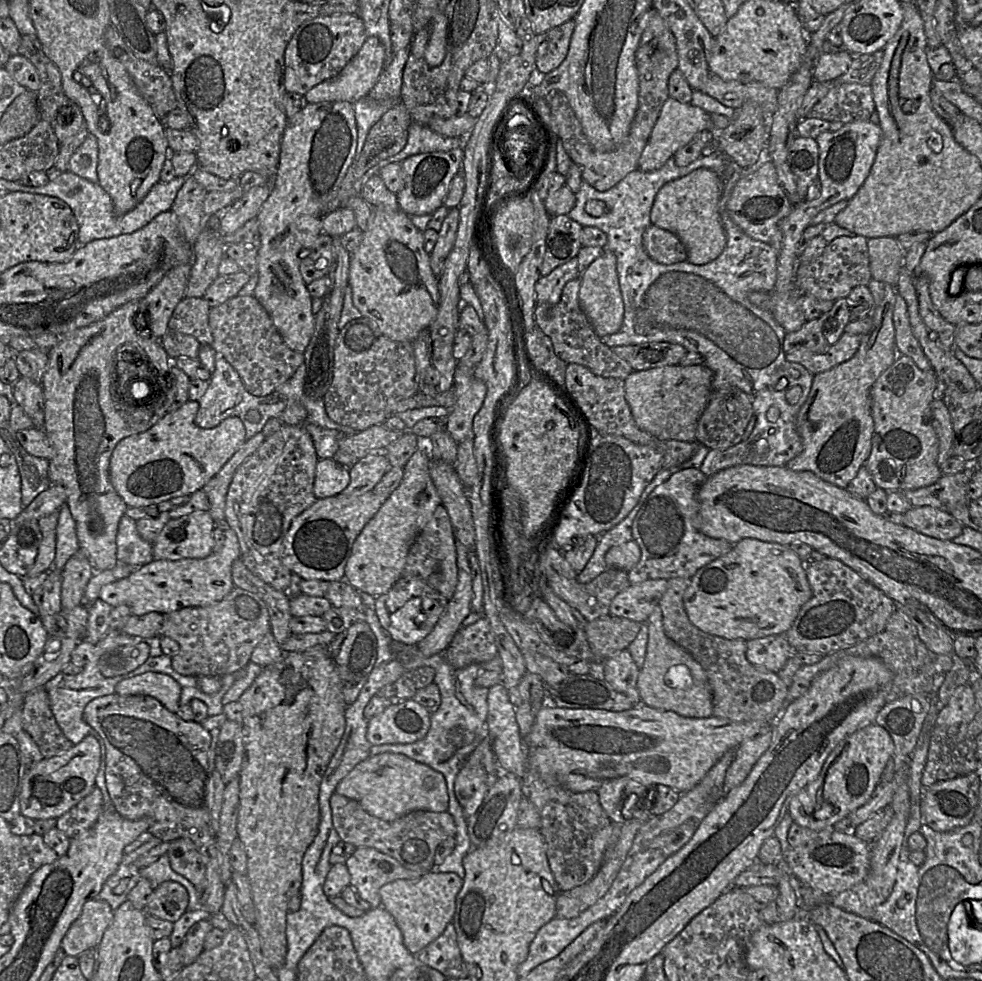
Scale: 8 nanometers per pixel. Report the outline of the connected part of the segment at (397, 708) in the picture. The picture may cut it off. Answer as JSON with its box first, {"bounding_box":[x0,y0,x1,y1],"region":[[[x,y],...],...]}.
{"bounding_box":[366,699,431,746],"region":[[[413,699],[393,701],[382,713],[368,720],[366,737],[372,746],[414,743],[426,736],[430,719],[431,713]]]}

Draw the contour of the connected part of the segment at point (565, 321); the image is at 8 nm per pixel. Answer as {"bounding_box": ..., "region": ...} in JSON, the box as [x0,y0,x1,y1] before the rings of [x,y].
{"bounding_box":[534,277,634,380],"region":[[[578,277],[564,286],[557,303],[538,302],[534,310],[535,323],[550,338],[556,355],[565,362],[583,365],[599,376],[625,380],[634,369],[617,356],[593,329],[579,303],[580,286]]]}

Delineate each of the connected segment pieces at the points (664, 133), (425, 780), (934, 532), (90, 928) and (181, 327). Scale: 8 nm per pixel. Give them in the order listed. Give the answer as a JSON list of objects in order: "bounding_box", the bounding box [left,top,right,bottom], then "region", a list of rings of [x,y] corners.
[{"bounding_box":[638,97,712,172],"region":[[[669,97],[651,131],[638,161],[638,170],[649,172],[661,168],[680,148],[689,143],[698,133],[711,130],[712,121],[709,113],[691,103],[682,103]]]},{"bounding_box":[335,753,449,821],"region":[[[396,753],[370,756],[352,769],[335,792],[357,801],[370,815],[394,821],[414,811],[447,812],[449,797],[444,776],[428,765]]]},{"bounding_box":[902,506,965,540],"region":[[[930,506],[908,510],[904,513],[902,525],[941,540],[954,539],[965,527],[951,513]]]},{"bounding_box":[60,901,114,957],"region":[[[87,901],[80,916],[63,937],[60,949],[67,956],[78,957],[87,950],[95,950],[113,920],[114,910],[105,901]]]},{"bounding_box":[169,297,213,346],"region":[[[184,297],[172,313],[169,330],[191,335],[201,346],[212,345],[213,336],[208,320],[210,308],[203,298]]]}]

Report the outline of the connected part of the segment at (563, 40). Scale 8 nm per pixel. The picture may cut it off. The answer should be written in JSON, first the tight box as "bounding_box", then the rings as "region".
{"bounding_box":[535,19,575,73],"region":[[[574,19],[535,35],[535,68],[541,73],[556,69],[565,59],[575,28]]]}

